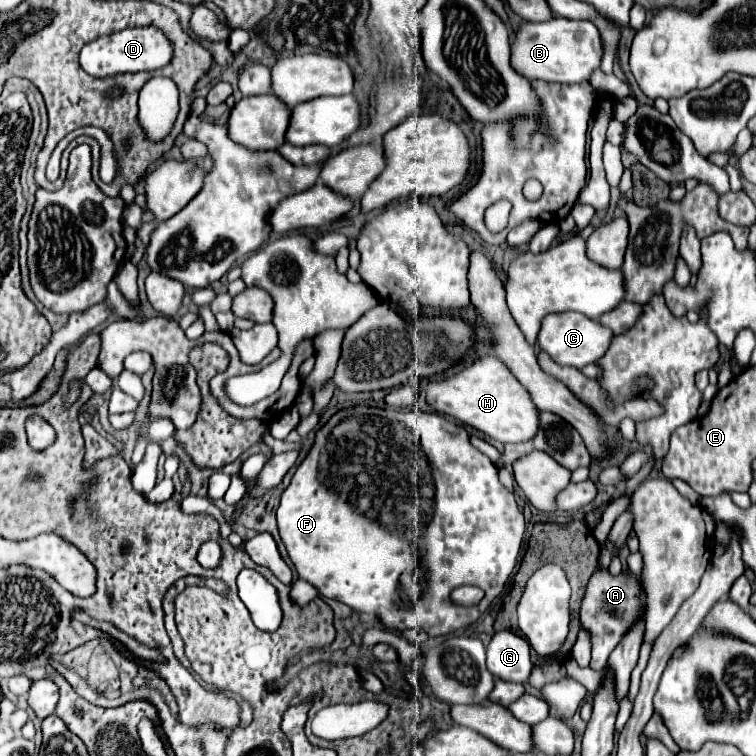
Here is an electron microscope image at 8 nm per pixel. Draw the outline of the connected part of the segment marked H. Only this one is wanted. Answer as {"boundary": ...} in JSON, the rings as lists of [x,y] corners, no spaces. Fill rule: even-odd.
{"boundary":[[[480,355],[474,363],[464,367],[452,377],[440,381],[420,383],[420,399],[424,399],[436,413],[448,415],[476,431],[500,441],[500,443],[520,443],[534,437],[538,429],[538,409],[532,407],[528,391],[508,373],[494,355]]]}

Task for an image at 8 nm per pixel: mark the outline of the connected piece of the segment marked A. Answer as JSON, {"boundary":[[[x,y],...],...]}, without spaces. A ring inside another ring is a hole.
{"boundary":[[[596,569],[586,585],[586,593],[580,605],[580,627],[588,631],[592,645],[592,661],[594,669],[602,669],[606,665],[608,655],[620,643],[620,639],[644,617],[644,605],[640,601],[642,587],[632,571],[620,571],[612,575],[608,569]]]}

